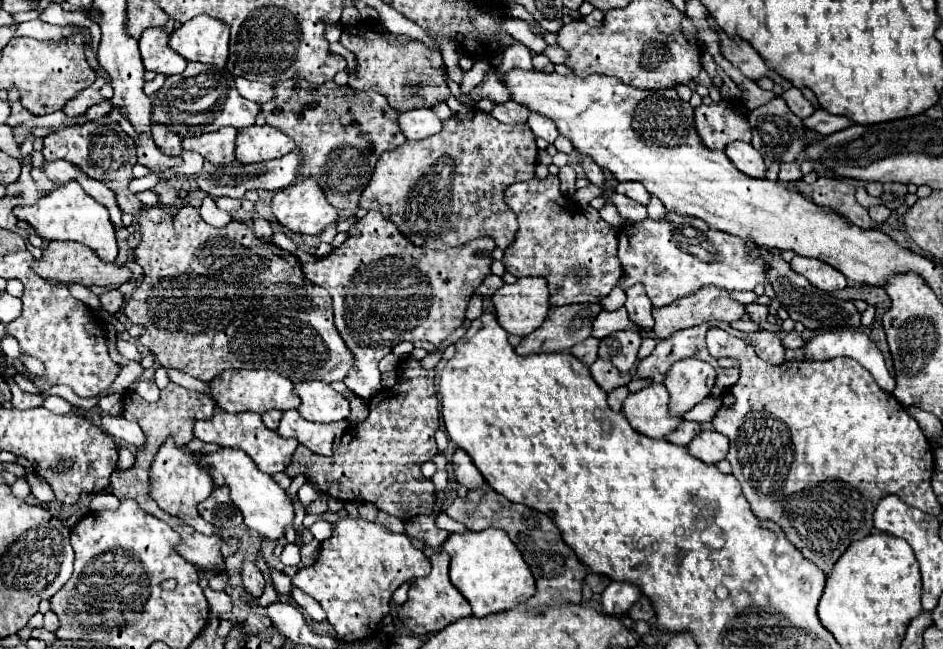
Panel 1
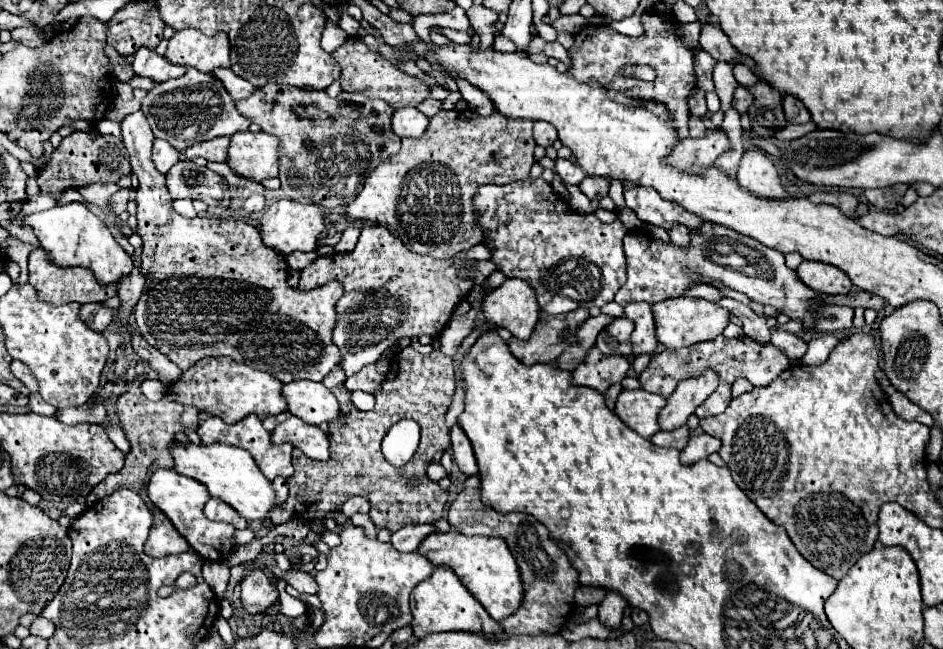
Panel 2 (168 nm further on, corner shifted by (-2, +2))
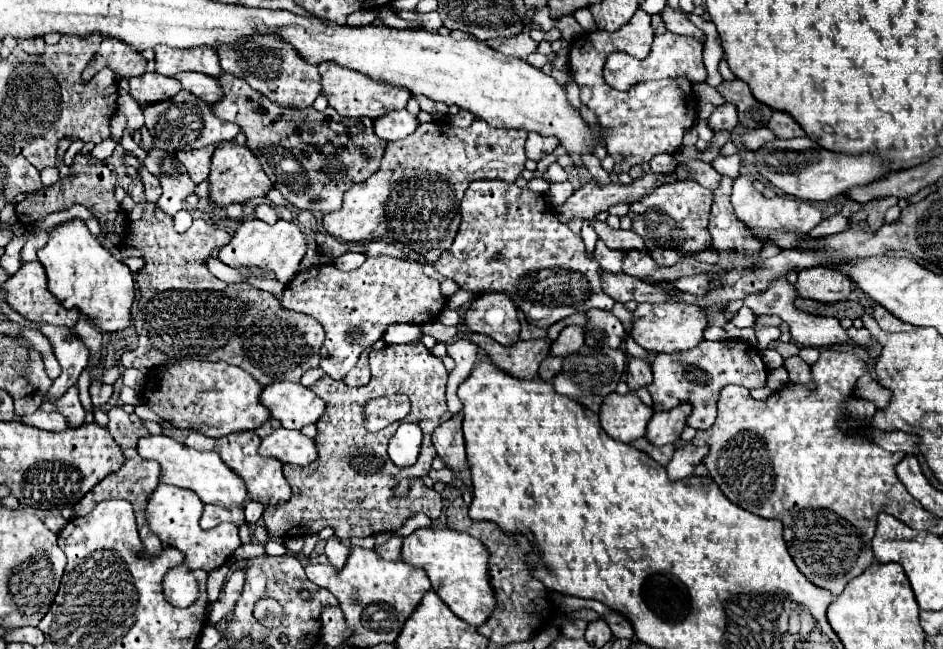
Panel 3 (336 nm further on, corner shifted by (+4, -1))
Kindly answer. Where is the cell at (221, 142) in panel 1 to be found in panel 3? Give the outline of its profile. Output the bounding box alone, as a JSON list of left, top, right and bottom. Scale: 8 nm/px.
[177,146,215,184]

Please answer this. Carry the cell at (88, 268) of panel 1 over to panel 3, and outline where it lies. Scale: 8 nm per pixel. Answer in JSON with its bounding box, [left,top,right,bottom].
[1,262,79,326]

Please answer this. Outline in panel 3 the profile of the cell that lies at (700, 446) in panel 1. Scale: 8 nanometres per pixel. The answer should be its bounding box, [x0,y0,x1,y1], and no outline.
[665,444,709,482]

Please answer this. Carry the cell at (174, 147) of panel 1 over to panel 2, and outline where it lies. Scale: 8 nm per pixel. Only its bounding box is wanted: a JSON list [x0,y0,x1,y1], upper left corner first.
[153,139,181,173]

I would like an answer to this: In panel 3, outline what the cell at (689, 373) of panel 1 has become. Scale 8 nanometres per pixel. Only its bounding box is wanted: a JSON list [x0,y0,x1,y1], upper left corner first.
[645,404,691,446]

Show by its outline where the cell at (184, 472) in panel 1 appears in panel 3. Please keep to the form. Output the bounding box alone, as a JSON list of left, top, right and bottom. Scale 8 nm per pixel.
[147,484,241,572]

